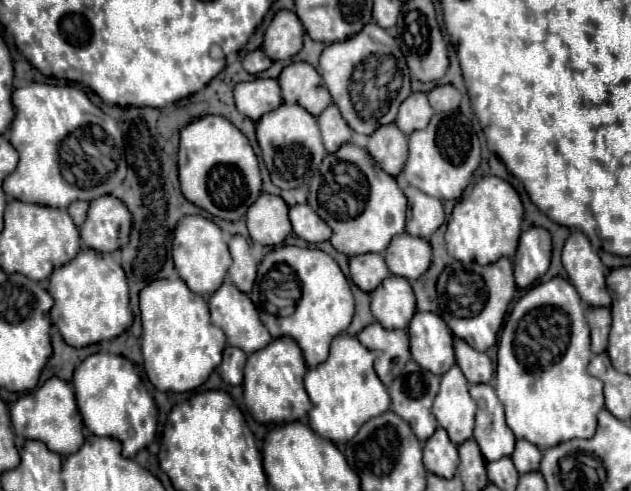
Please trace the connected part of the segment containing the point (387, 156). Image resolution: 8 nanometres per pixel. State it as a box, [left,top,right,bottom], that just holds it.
[367,122,407,176]

